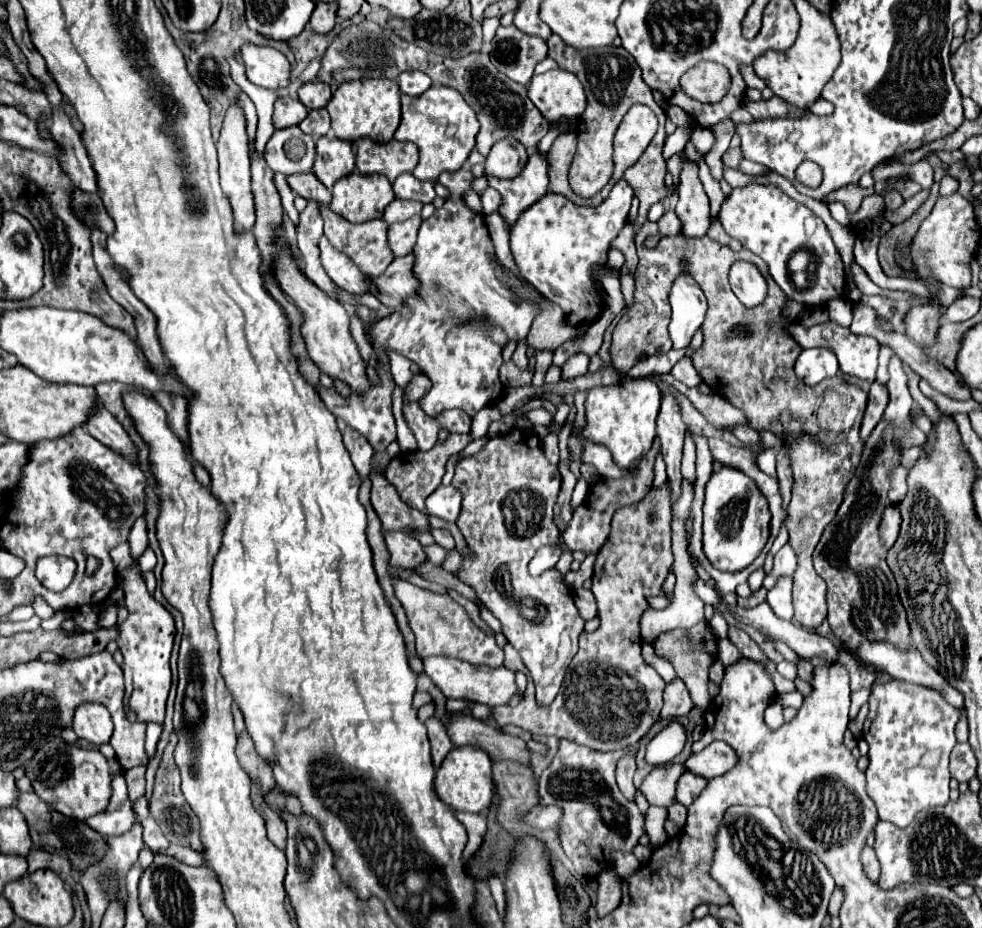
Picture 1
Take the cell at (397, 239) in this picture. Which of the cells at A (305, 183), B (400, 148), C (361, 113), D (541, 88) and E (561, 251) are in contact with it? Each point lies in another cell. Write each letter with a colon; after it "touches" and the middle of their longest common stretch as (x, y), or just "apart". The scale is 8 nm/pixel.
A: apart
B: apart
C: apart
D: apart
E: apart

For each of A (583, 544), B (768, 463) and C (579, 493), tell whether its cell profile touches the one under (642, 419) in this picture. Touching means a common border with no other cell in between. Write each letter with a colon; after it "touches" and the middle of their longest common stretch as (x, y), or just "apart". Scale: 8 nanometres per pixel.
A: touches (644, 456)
B: apart
C: apart

